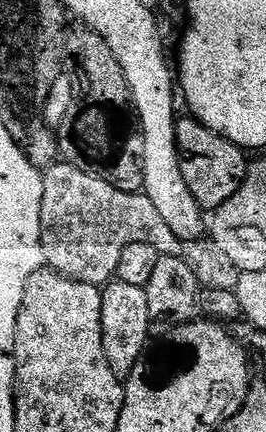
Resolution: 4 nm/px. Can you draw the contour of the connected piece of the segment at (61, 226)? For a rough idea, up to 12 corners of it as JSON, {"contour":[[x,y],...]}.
{"contour":[[45,168],[45,266],[81,283],[128,245],[182,255],[144,193]]}

